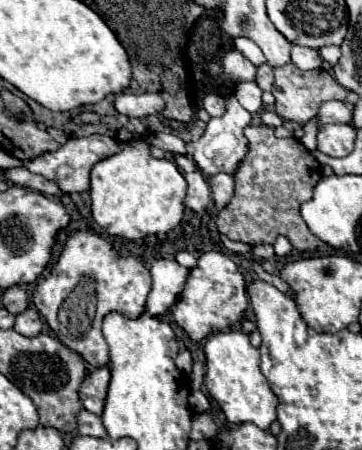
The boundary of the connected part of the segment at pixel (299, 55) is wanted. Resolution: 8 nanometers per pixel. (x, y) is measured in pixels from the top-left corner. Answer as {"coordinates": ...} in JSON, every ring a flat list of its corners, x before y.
{"coordinates":[[293,45,291,63,301,71,311,71,311,69,321,69,323,61,321,61,321,57,319,57,319,53,315,49]]}

